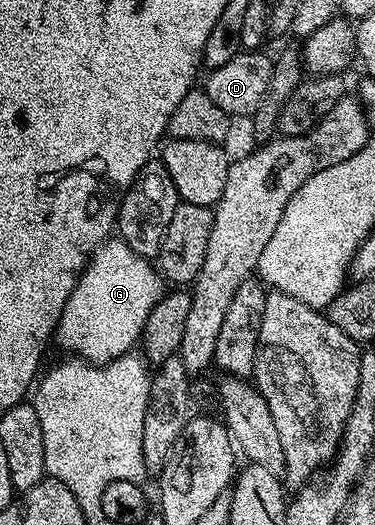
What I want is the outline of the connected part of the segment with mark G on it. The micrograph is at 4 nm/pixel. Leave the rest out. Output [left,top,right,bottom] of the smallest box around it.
[56,239,164,365]

